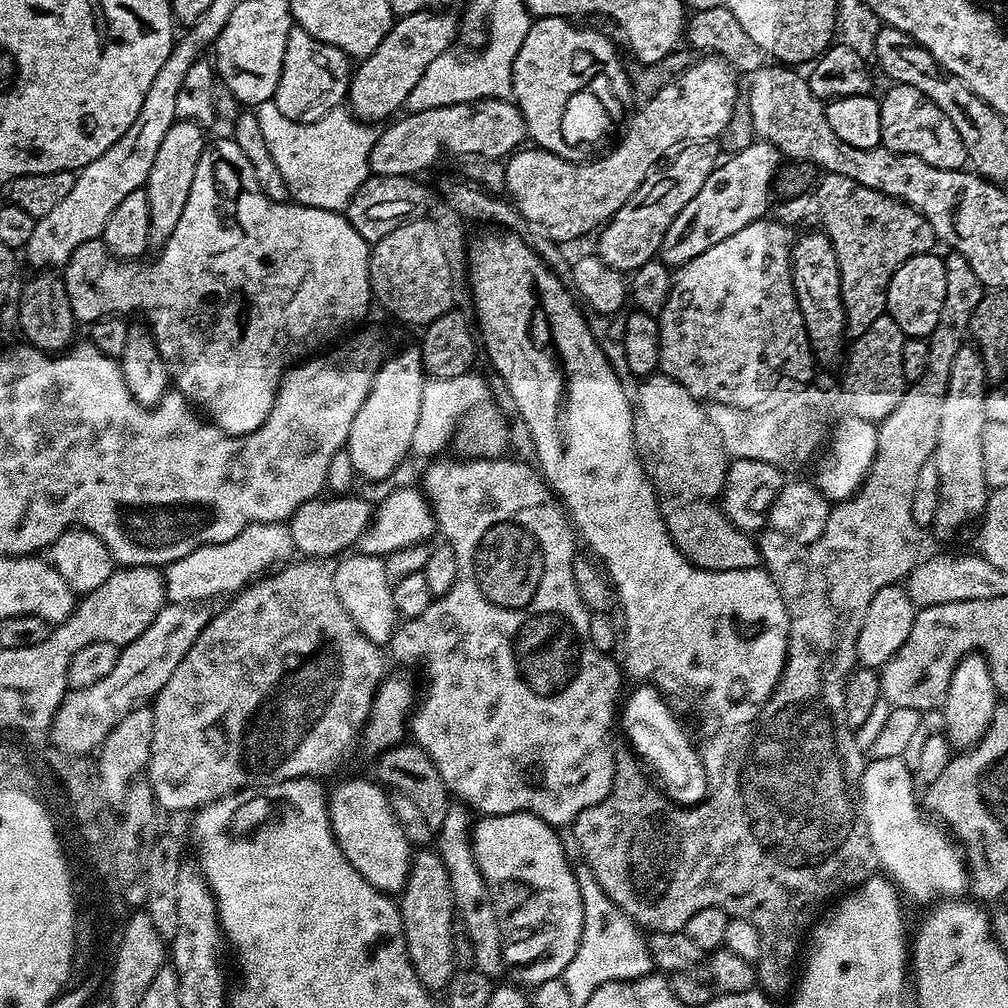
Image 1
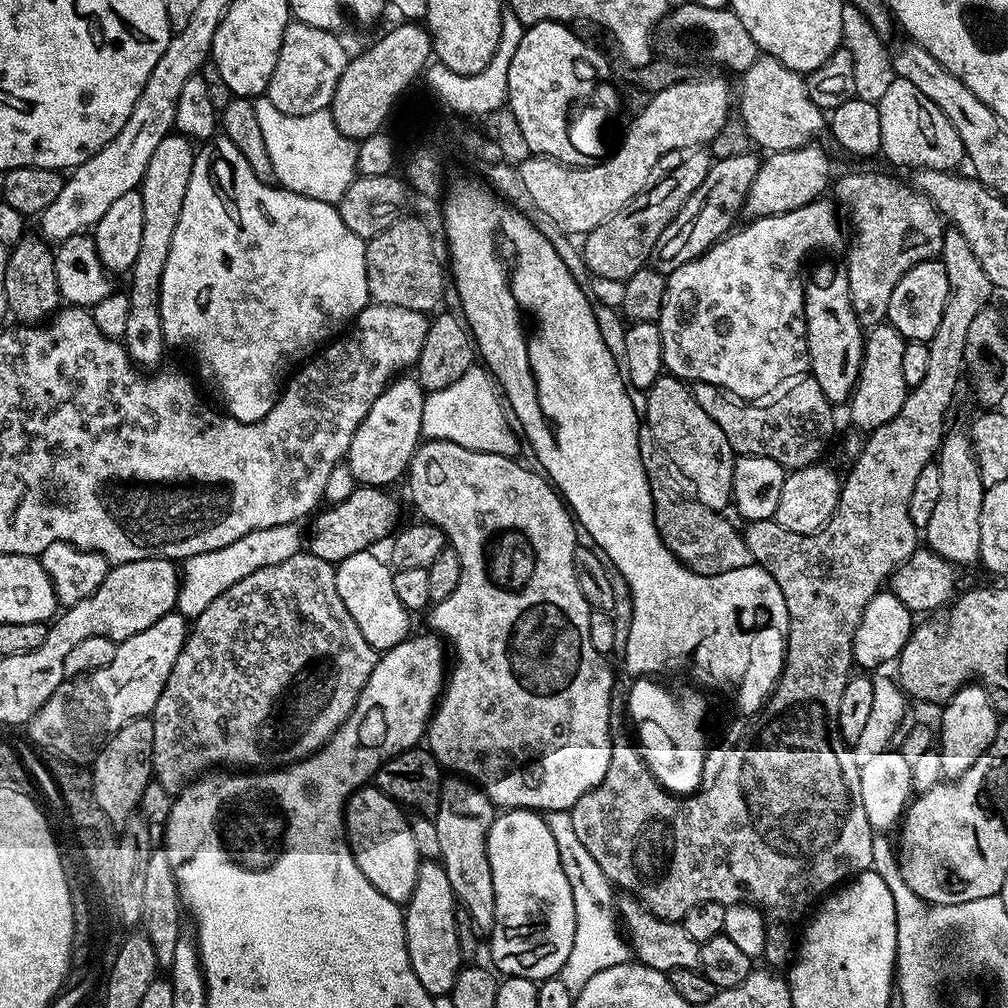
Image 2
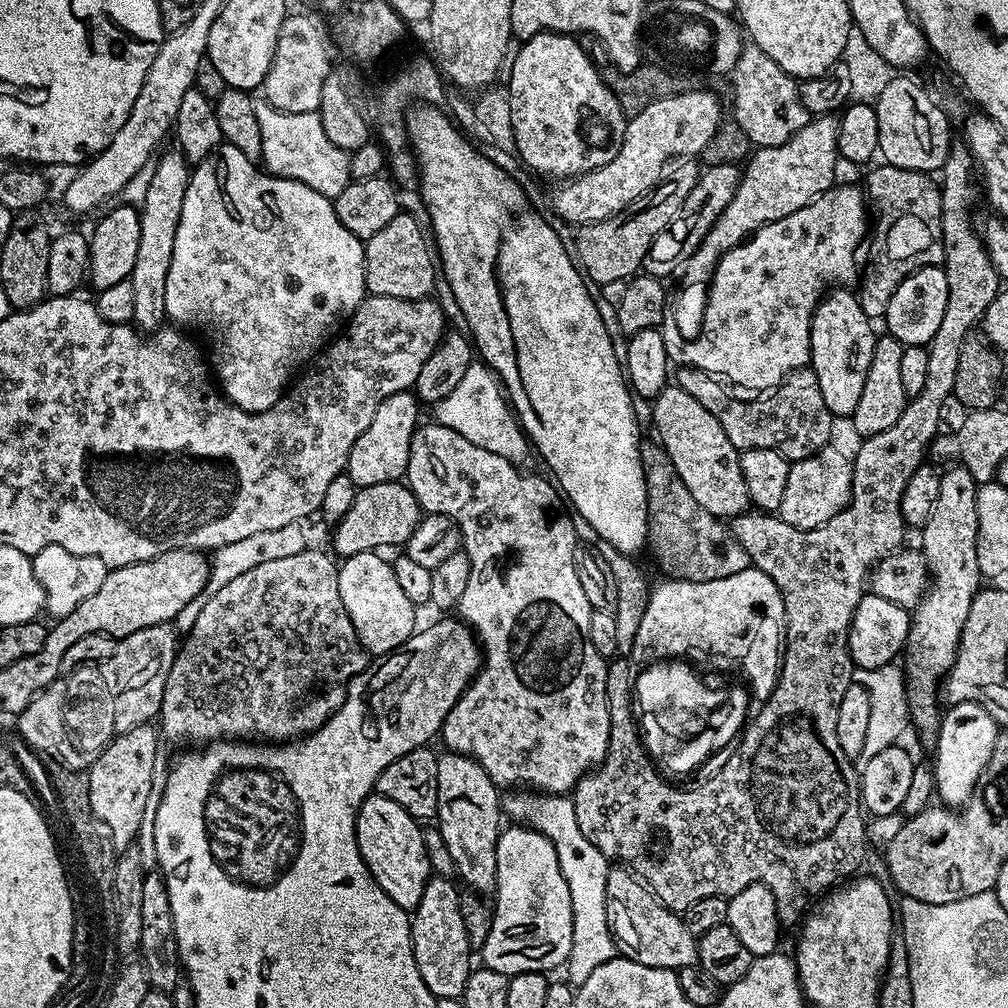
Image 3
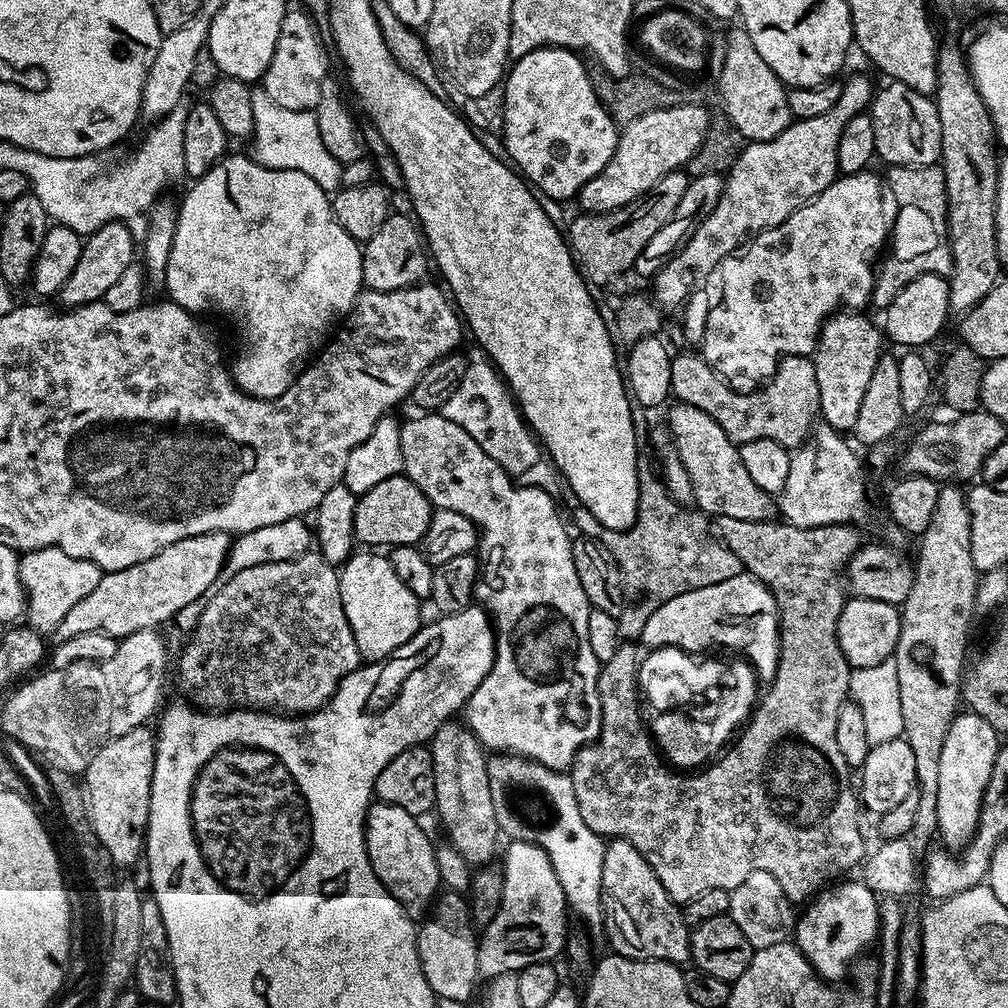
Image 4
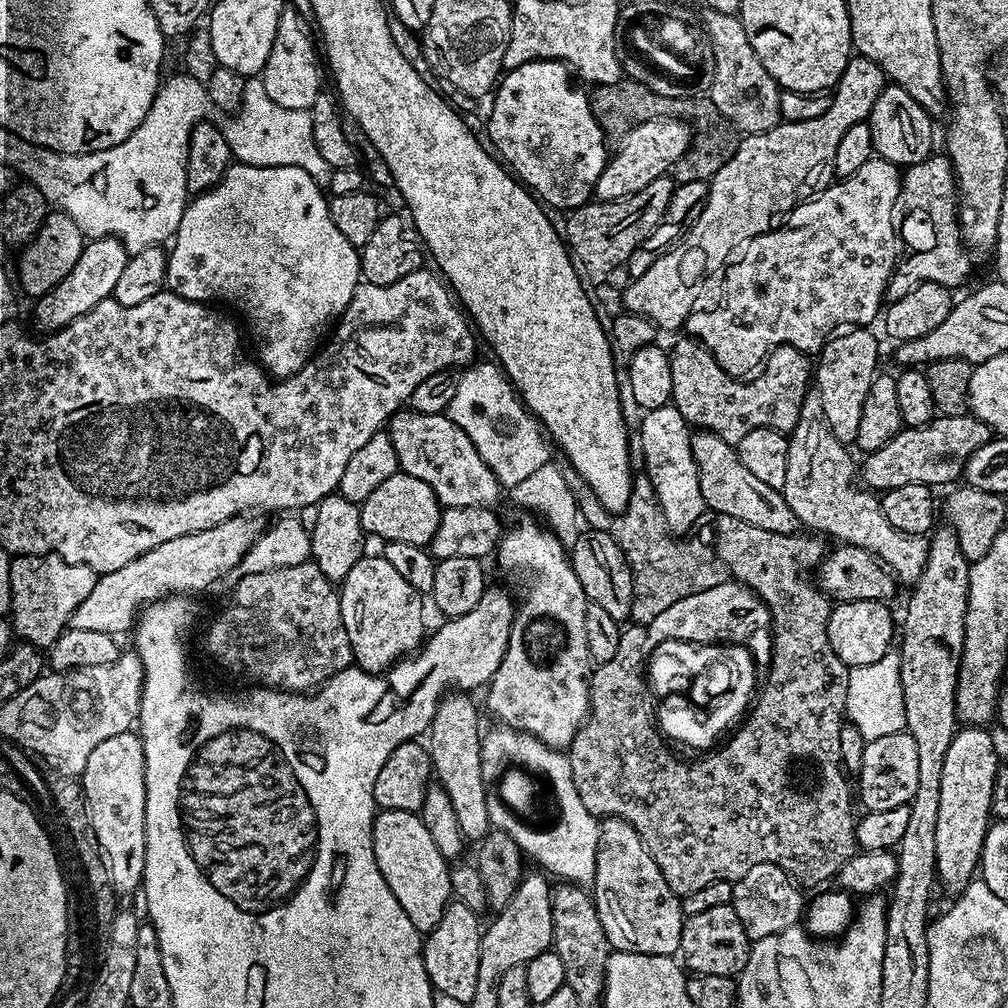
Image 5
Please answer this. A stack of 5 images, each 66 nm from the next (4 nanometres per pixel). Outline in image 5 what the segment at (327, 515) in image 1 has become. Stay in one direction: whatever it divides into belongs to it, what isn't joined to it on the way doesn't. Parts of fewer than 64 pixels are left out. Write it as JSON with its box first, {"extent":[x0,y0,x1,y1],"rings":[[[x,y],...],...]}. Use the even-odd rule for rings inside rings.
{"extent":[359,471,442,548],"rings":[[[402,471],[386,478],[386,482],[377,486],[370,498],[363,500],[359,506],[362,530],[369,537],[377,536],[380,542],[410,542],[419,548],[431,545],[442,511],[442,505],[434,490],[426,486],[422,478],[414,478],[414,474]]]}

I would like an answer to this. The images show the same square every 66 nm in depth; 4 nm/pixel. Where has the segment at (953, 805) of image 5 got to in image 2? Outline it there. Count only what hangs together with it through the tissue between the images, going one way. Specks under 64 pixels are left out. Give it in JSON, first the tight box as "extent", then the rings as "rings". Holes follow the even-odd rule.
{"extent":[938,682,998,778],"rings":[[[969,682],[956,691],[956,695],[943,705],[940,716],[940,744],[938,751],[942,758],[944,776],[955,778],[961,776],[994,742],[996,725],[998,723],[998,709],[988,689],[976,682]]]}

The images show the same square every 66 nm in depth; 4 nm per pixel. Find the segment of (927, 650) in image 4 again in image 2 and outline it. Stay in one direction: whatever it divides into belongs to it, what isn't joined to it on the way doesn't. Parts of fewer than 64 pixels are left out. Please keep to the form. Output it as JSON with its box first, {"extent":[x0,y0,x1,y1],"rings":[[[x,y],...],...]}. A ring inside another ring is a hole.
{"extent":[922,431,985,564],"rings":[[[967,431],[945,435],[934,463],[938,466],[938,502],[930,522],[922,529],[928,535],[927,547],[946,558],[951,564],[976,564],[980,558],[982,542],[982,498],[985,486],[978,474],[978,462],[972,452],[972,442]]]}

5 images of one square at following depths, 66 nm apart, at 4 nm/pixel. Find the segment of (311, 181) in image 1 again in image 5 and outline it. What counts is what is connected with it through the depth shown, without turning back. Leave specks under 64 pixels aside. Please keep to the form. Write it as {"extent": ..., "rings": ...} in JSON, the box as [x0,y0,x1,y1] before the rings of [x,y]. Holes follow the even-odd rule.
{"extent":[222,78,330,186],"rings":[[[258,78],[245,79],[245,90],[242,94],[240,107],[234,114],[229,115],[228,121],[223,121],[222,127],[226,142],[230,142],[233,157],[241,164],[250,166],[298,166],[310,174],[317,184],[324,186],[328,183],[330,171],[326,158],[318,154],[318,146],[314,146],[314,126],[312,114],[308,110],[286,110],[286,106],[278,106],[278,102],[270,102],[270,94],[266,94],[266,86]]]}

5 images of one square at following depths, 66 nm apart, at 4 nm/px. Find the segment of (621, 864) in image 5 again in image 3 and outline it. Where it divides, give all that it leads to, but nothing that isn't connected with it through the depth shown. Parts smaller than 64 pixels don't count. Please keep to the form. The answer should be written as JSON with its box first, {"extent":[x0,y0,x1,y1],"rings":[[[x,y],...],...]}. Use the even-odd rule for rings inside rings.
{"extent":[606,867,697,970],"rings":[[[609,867],[606,878],[606,918],[616,940],[616,951],[625,960],[642,962],[642,966],[655,968],[671,968],[679,970],[697,963],[696,946],[697,937],[686,930],[683,919],[677,913],[671,912],[663,902],[649,890],[643,880],[637,878],[627,867]]]}

